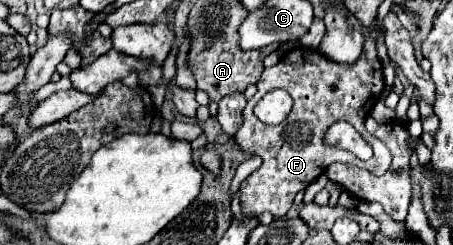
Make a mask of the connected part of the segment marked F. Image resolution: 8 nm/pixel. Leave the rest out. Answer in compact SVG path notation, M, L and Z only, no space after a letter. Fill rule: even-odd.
M365 38L363 54L349 68L333 60L327 60L325 56L319 54L319 50L297 46L289 50L273 68L263 70L261 80L257 82L257 94L247 102L243 126L235 134L235 140L243 150L249 150L263 158L263 166L243 182L243 190L241 190L243 212L249 212L249 214L271 212L277 218L285 216L293 206L295 194L299 190L305 190L333 162L353 164L357 168L369 170L375 176L385 174L391 166L391 152L381 140L377 140L365 130L365 118L369 116L373 104L381 98L383 90L385 90L383 70L375 54L375 42L371 38ZM275 88L283 88L285 92L289 92L289 96L293 98L293 110L281 124L269 126L269 124L263 124L253 114L253 108L263 98L263 94ZM339 120L353 124L357 132L373 146L371 160L363 162L363 160L357 160L353 154L347 154L339 148L323 144L325 130Z

